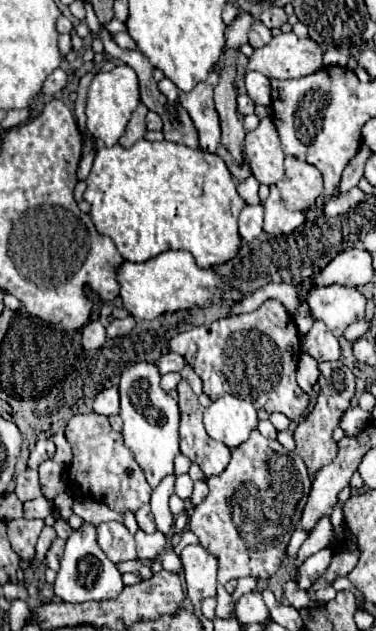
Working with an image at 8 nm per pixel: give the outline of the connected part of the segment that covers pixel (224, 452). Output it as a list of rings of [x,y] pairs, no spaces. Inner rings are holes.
[[[185,379],[177,385],[179,395],[179,411],[181,411],[181,453],[191,459],[191,463],[199,465],[205,477],[219,475],[227,467],[231,453],[227,445],[213,441],[203,427],[203,407],[197,401],[197,395],[191,391]]]

